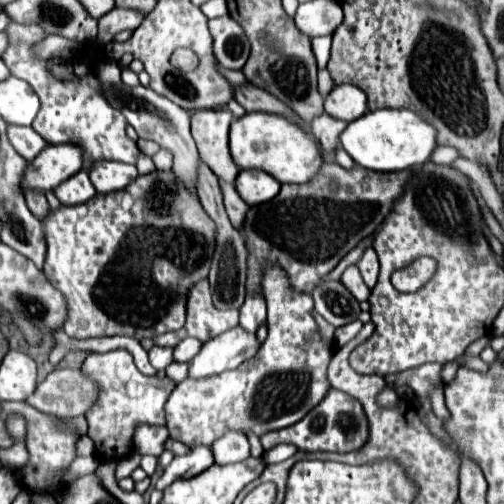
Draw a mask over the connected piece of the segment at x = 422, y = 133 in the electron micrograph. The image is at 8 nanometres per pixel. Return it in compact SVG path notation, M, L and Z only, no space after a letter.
M378 109L348 123L340 143L360 167L372 171L402 171L412 165L422 165L432 157L438 147L438 131L412 109Z

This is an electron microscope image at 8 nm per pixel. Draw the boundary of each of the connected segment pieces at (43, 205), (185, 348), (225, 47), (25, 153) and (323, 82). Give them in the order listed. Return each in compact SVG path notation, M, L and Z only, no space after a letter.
M28 189L28 191L26 191L26 205L28 205L28 209L30 209L38 219L42 219L42 217L50 211L48 201L46 201L44 193L40 193L40 191Z
M184 339L180 341L176 347L174 347L174 361L190 361L198 349L202 347L200 341L194 341L194 339Z
M224 15L210 19L208 29L212 33L214 55L220 65L228 69L242 69L250 53L250 45L242 27L230 15Z
M8 125L8 141L22 157L26 157L28 163L48 145L32 127L18 125Z
M320 69L318 71L318 91L326 97L332 89L334 89L334 81L332 81L328 69Z

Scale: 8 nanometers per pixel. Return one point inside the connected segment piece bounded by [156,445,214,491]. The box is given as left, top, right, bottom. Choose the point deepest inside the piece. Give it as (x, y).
(199, 459)

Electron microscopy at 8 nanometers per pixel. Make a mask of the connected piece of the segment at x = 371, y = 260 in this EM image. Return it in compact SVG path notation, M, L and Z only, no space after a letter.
M366 247L360 261L356 263L360 273L362 273L362 279L364 283L372 289L378 281L378 275L380 275L380 265L378 265L378 257L376 257L376 251L372 247Z

